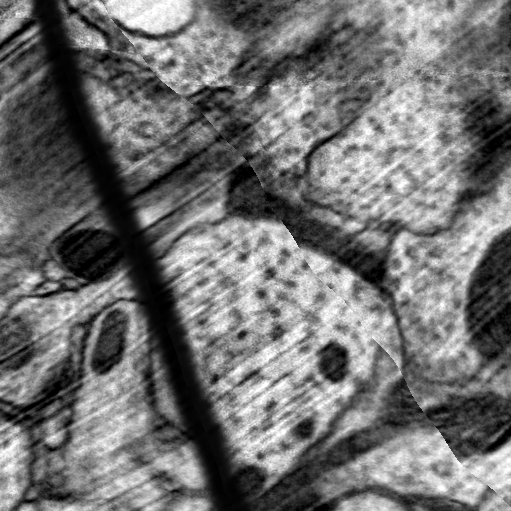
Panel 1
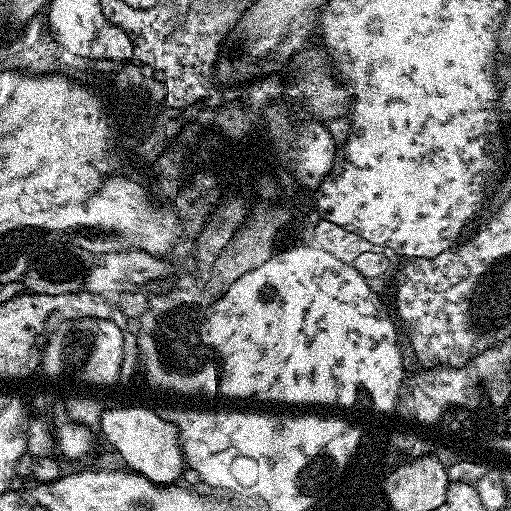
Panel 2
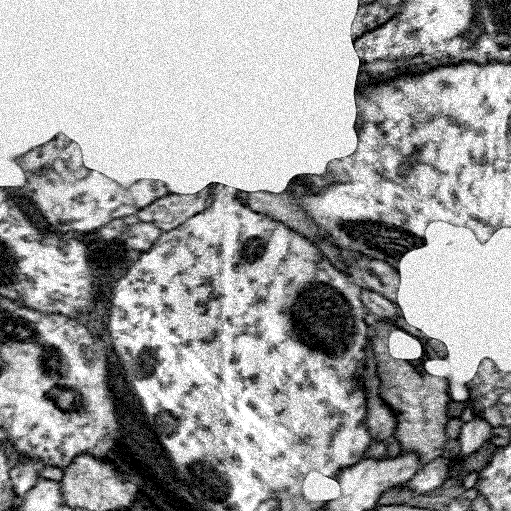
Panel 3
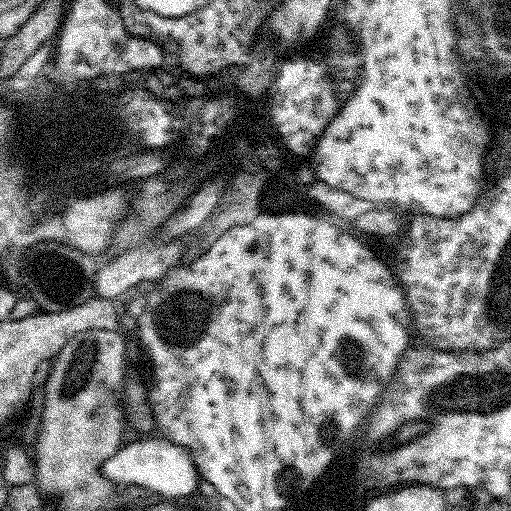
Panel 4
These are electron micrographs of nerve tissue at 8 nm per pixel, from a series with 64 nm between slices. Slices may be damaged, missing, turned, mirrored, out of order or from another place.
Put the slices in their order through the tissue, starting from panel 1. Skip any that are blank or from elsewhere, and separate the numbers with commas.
1, 4, 2, 3

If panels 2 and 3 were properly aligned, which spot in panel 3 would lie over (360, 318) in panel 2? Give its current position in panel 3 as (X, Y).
(148, 292)

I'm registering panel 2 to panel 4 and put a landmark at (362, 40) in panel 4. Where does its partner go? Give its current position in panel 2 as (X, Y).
(368, 72)

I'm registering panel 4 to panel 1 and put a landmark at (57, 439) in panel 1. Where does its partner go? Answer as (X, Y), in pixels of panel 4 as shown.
(23, 477)

